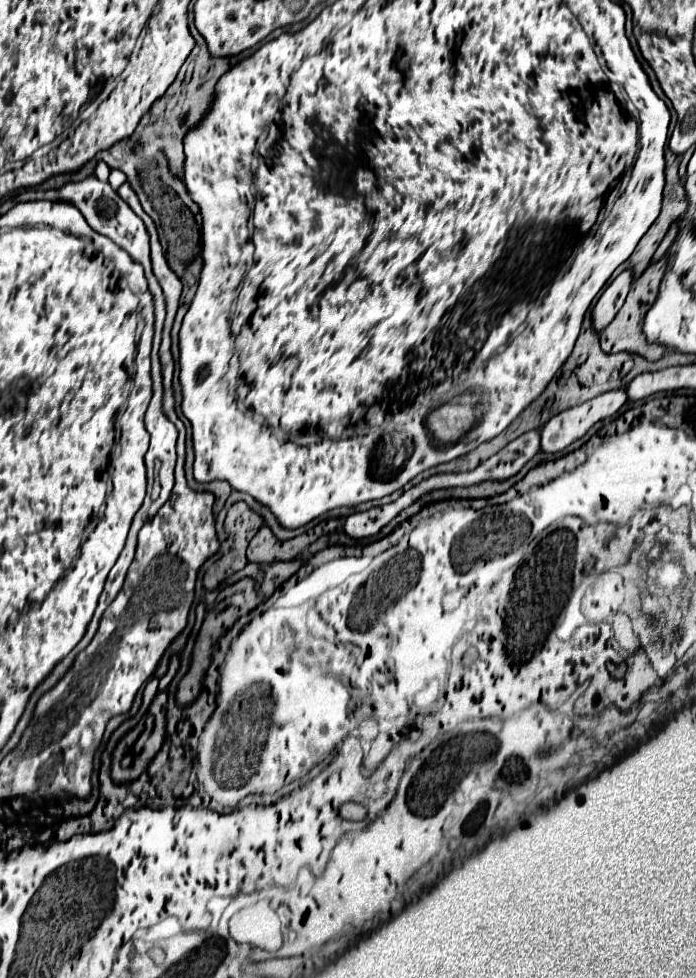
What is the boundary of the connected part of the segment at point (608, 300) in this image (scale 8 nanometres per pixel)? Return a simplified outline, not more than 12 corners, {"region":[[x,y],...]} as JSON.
{"region":[[623,271],[591,311],[593,331],[601,333],[623,307],[633,283]]}

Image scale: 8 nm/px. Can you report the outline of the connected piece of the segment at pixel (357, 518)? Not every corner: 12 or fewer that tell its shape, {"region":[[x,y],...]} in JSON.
{"region":[[399,501],[353,513],[345,533],[377,535],[399,511]]}

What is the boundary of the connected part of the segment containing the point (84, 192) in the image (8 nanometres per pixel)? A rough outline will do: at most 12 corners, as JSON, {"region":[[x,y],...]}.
{"region":[[95,175],[57,191],[25,191],[27,201],[73,203],[85,221],[145,267],[155,321],[165,297],[151,271],[143,221]]}

